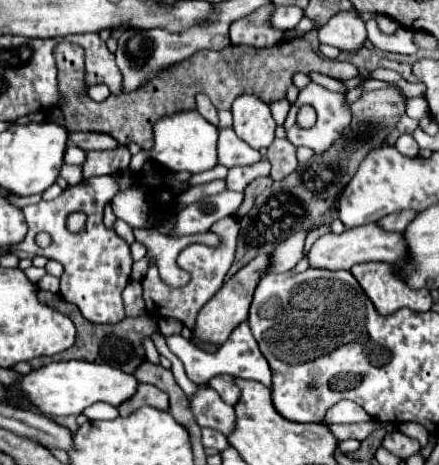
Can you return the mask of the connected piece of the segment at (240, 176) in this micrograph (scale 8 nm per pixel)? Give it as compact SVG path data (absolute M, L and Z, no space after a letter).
M260 160L256 166L236 166L228 172L226 176L226 190L232 192L244 192L244 188L258 176L268 176L270 174L270 166L268 160Z

